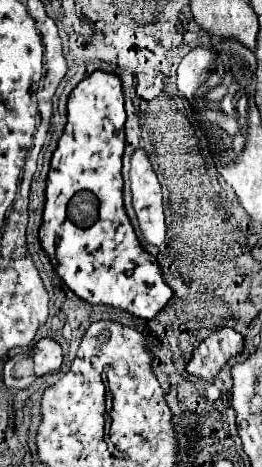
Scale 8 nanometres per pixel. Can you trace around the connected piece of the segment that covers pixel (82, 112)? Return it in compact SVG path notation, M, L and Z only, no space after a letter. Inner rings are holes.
M94 71L90 77L80 81L68 97L68 123L58 141L58 147L50 161L50 171L46 179L46 203L40 227L40 245L50 257L56 273L62 281L86 303L102 303L116 309L124 309L136 317L152 319L172 297L172 289L164 283L156 259L146 253L134 235L128 215L122 205L122 153L124 153L124 95L122 81L114 73ZM80 189L90 189L100 201L98 219L92 227L76 227L66 217L66 205L72 195Z

